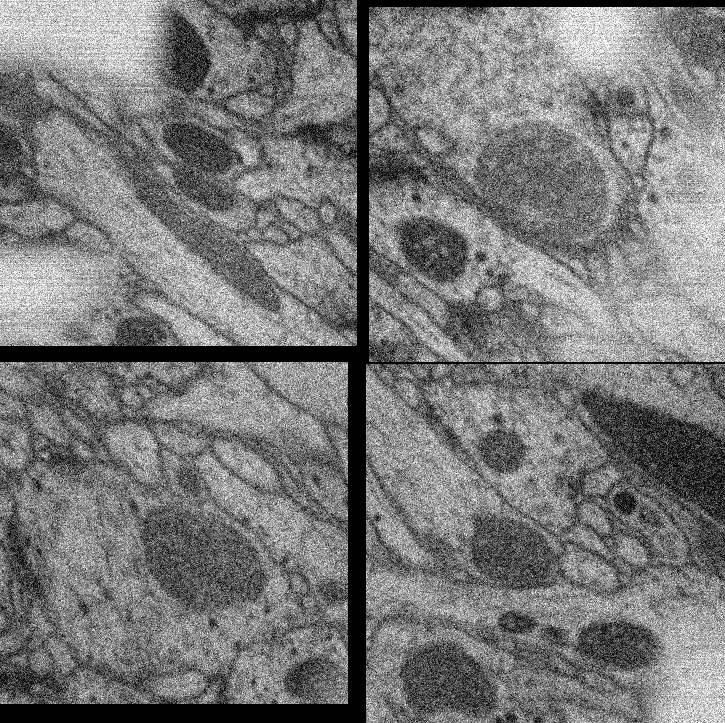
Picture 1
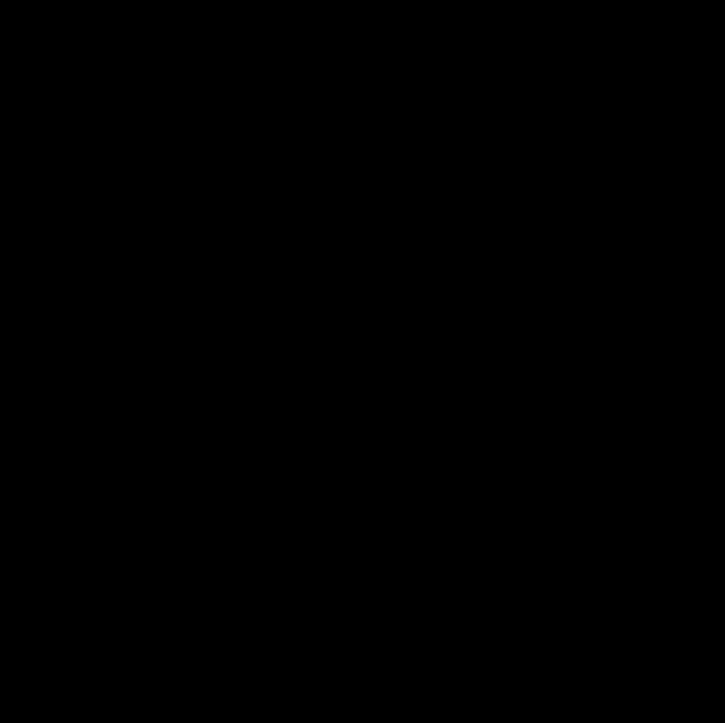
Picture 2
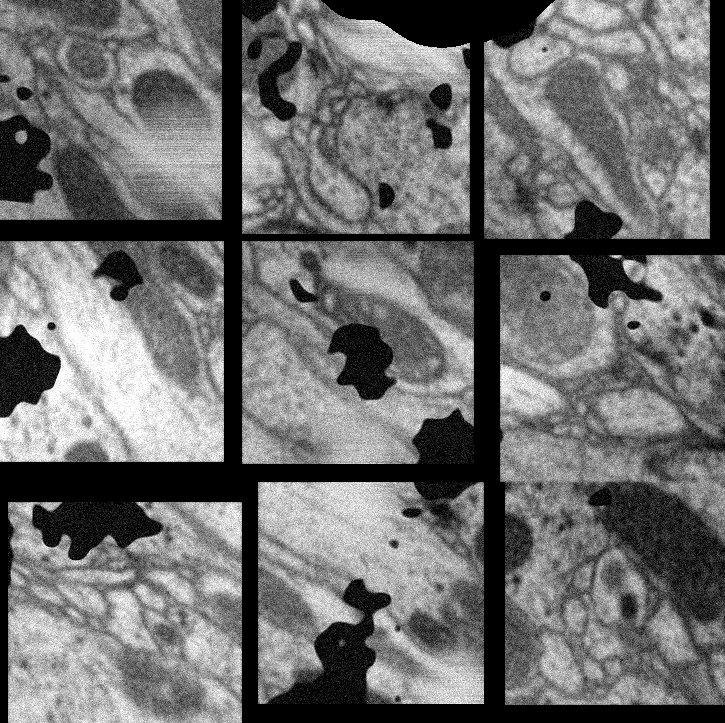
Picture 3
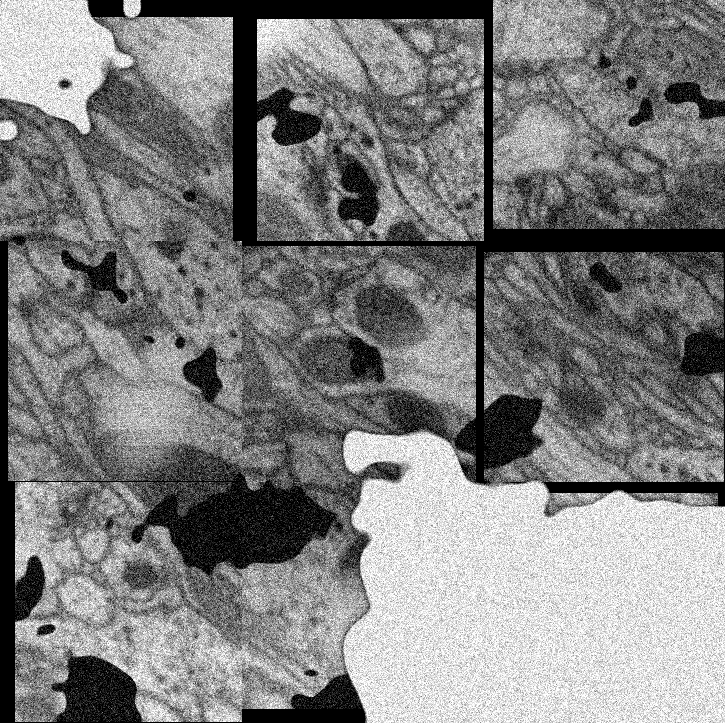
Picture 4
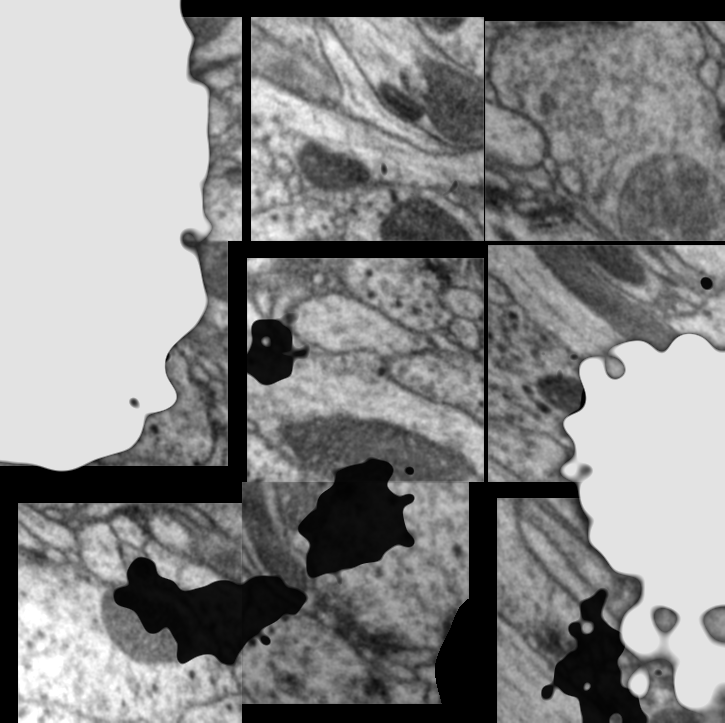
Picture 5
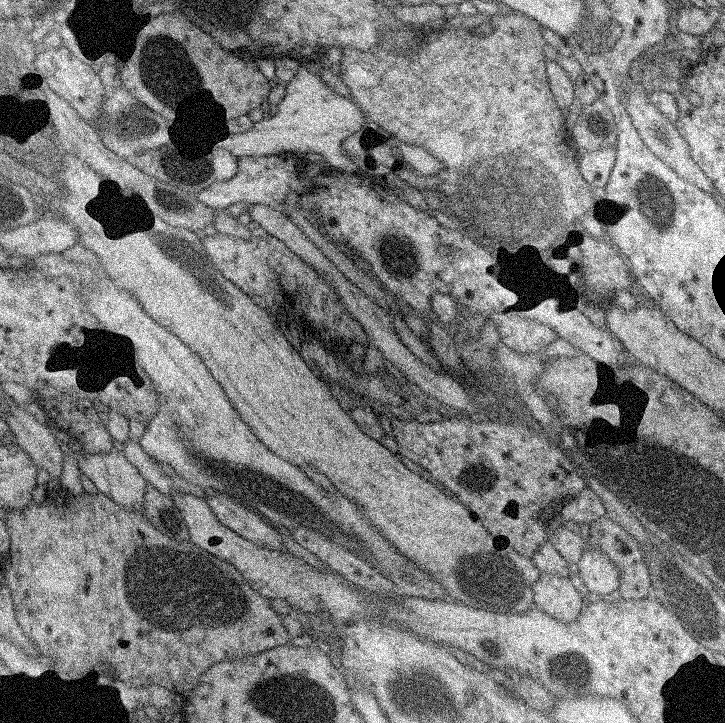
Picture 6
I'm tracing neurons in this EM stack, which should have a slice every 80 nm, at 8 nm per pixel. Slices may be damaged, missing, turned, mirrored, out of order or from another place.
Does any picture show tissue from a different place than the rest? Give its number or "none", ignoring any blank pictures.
none

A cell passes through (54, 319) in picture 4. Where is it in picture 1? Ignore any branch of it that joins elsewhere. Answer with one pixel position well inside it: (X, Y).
(556, 323)

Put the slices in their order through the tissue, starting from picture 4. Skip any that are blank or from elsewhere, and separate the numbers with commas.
4, 6, 1, 5, 3

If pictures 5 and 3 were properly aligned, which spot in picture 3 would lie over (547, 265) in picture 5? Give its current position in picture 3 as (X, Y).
(94, 251)

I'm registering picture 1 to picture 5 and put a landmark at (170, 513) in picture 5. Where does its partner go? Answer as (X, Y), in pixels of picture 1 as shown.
(229, 430)

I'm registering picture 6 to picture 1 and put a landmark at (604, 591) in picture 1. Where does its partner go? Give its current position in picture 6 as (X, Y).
(565, 619)

